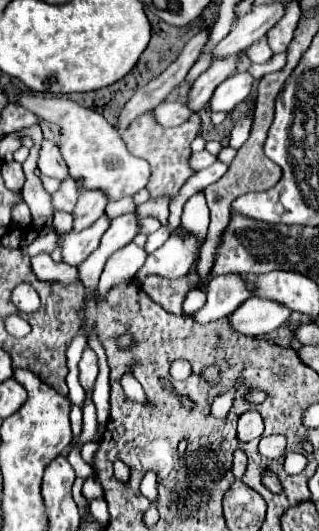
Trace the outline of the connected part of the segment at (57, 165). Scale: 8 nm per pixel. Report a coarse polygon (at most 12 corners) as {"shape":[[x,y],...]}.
{"shape":[[52,140],[42,142],[38,168],[58,180],[70,178],[68,166]]}

